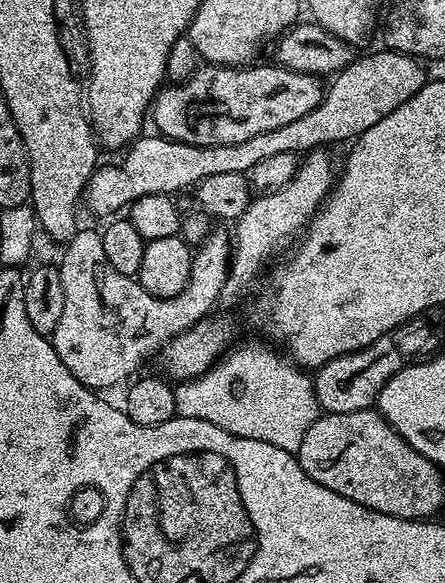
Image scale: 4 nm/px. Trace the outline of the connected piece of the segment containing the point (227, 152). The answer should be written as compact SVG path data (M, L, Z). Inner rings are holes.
M389 49L381 50L382 51L374 51L371 55L364 56L363 59L362 56L356 57L349 66L345 67L343 71L339 71L337 75L329 80L328 88L325 90L322 103L319 107L314 109L312 113L300 117L299 120L292 121L292 125L282 125L280 129L272 129L272 133L256 133L256 137L248 137L248 141L240 141L236 145L216 145L215 147L197 147L191 143L175 143L174 140L157 133L151 133L151 135L149 135L149 133L143 134L130 144L128 150L121 156L123 159L120 160L118 164L110 163L107 167L105 167L105 165L95 167L92 177L87 181L86 189L82 193L81 202L84 204L84 207L87 207L94 215L110 215L106 217L114 217L119 213L125 212L130 204L134 203L140 197L148 197L149 195L168 195L174 197L177 196L177 191L186 191L189 187L190 190L197 188L200 181L204 181L208 177L216 177L216 173L240 173L241 175L246 175L256 165L260 165L260 161L264 161L267 157L273 157L275 153L309 153L315 149L329 148L329 143L342 143L345 139L347 139L347 141L357 139L358 136L362 135L365 131L372 129L372 125L376 125L376 121L381 121L382 118L388 117L388 113L392 113L392 109L400 109L400 105L404 105L404 101L408 101L408 97L420 93L420 89L428 81L428 74L426 75L425 69L422 68L425 67L423 60L416 59L413 55L402 55L398 51L391 51Z

